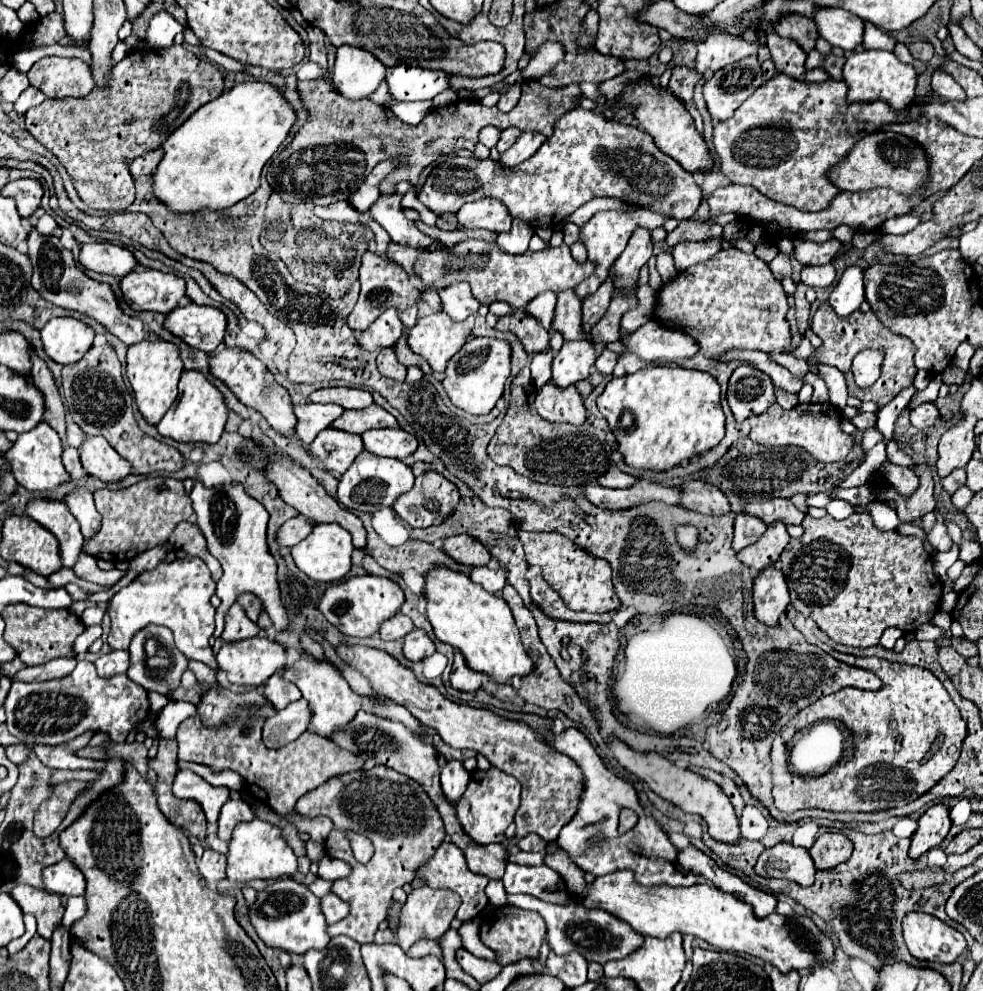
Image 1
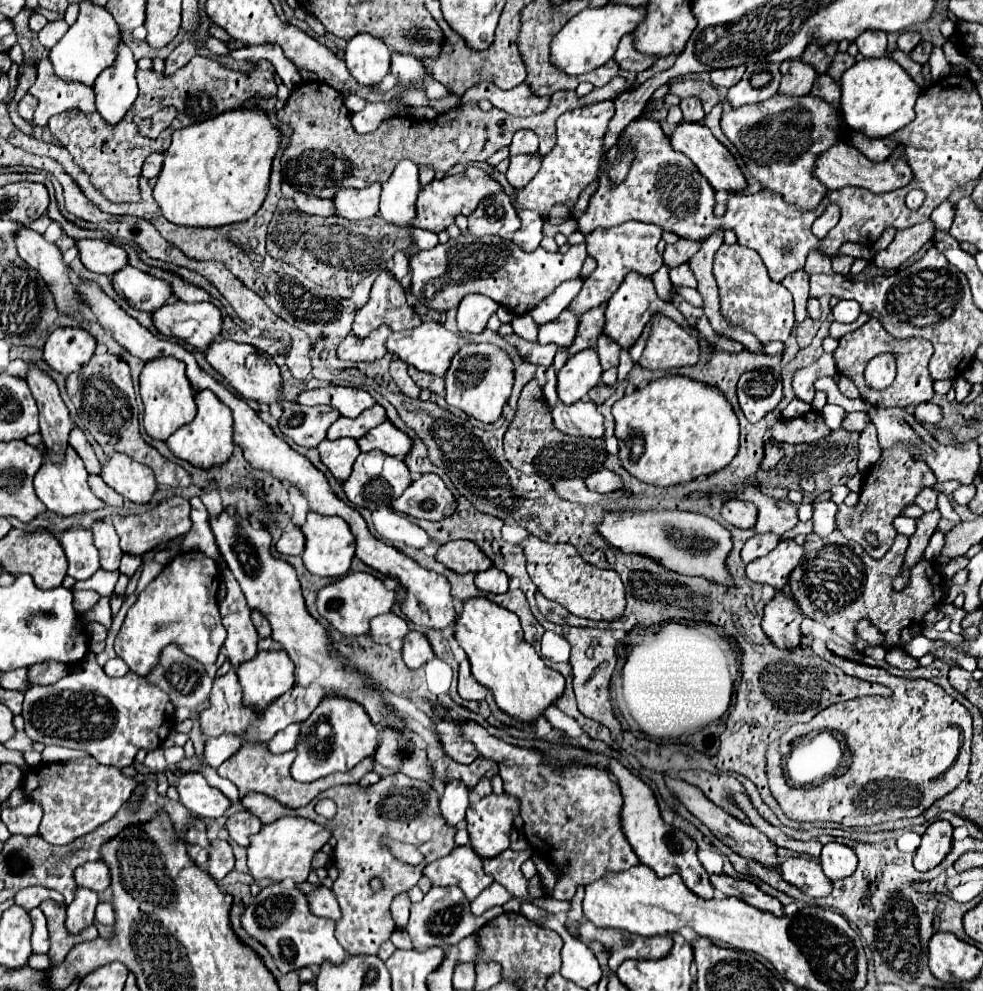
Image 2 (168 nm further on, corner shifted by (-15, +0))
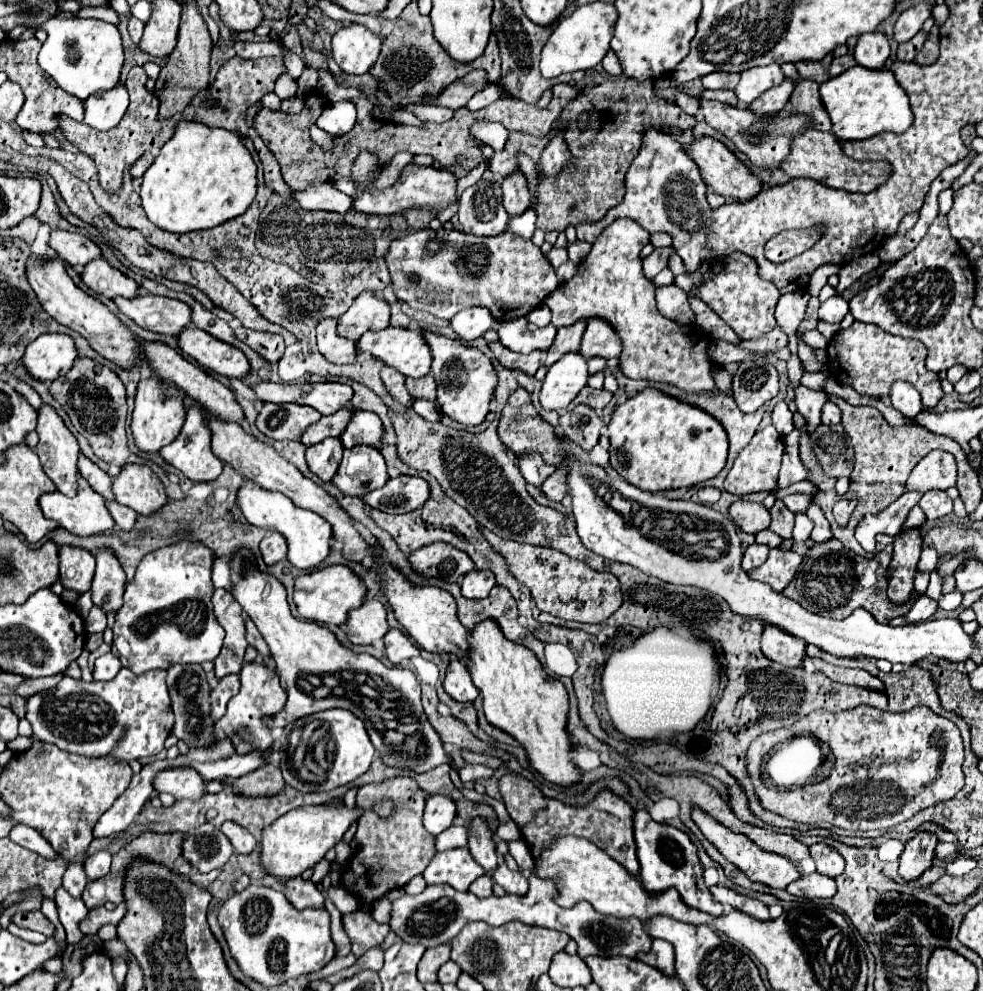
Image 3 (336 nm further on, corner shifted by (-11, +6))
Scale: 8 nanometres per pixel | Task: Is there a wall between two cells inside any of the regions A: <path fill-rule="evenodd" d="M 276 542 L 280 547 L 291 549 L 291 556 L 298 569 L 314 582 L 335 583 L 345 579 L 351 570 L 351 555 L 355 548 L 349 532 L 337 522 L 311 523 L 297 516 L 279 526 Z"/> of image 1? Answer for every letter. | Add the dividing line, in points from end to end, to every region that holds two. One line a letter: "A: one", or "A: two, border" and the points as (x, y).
A: two, border (313, 523), (307, 536), (291, 549)

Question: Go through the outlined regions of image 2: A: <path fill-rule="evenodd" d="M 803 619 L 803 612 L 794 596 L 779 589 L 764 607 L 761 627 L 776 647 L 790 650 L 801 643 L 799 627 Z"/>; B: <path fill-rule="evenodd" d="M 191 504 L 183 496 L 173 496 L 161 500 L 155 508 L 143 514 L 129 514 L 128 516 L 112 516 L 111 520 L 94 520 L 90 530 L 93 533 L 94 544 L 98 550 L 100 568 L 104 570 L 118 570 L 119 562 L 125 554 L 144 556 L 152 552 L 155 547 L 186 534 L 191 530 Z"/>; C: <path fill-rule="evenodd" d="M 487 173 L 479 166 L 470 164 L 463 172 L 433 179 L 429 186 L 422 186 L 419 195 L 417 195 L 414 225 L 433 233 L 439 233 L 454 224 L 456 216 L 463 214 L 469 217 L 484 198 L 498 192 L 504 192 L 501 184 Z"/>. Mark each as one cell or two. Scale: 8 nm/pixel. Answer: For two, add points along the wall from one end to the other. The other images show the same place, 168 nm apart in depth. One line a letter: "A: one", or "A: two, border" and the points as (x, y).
A: one
B: two, border (111, 520), (119, 539), (119, 547), (124, 552)
C: one

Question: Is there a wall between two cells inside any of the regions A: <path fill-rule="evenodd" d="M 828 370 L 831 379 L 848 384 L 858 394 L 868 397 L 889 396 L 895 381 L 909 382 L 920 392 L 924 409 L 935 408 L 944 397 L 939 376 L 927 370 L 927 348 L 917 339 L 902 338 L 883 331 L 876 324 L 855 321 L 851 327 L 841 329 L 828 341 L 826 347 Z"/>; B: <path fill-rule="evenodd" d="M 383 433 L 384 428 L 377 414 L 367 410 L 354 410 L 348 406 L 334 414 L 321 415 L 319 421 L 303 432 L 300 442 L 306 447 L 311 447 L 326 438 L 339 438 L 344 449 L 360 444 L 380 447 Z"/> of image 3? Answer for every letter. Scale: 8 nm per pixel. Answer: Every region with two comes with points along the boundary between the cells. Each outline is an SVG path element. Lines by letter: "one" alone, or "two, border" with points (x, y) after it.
A: one
B: two, border (354, 410), (345, 428), (338, 435), (339, 437)

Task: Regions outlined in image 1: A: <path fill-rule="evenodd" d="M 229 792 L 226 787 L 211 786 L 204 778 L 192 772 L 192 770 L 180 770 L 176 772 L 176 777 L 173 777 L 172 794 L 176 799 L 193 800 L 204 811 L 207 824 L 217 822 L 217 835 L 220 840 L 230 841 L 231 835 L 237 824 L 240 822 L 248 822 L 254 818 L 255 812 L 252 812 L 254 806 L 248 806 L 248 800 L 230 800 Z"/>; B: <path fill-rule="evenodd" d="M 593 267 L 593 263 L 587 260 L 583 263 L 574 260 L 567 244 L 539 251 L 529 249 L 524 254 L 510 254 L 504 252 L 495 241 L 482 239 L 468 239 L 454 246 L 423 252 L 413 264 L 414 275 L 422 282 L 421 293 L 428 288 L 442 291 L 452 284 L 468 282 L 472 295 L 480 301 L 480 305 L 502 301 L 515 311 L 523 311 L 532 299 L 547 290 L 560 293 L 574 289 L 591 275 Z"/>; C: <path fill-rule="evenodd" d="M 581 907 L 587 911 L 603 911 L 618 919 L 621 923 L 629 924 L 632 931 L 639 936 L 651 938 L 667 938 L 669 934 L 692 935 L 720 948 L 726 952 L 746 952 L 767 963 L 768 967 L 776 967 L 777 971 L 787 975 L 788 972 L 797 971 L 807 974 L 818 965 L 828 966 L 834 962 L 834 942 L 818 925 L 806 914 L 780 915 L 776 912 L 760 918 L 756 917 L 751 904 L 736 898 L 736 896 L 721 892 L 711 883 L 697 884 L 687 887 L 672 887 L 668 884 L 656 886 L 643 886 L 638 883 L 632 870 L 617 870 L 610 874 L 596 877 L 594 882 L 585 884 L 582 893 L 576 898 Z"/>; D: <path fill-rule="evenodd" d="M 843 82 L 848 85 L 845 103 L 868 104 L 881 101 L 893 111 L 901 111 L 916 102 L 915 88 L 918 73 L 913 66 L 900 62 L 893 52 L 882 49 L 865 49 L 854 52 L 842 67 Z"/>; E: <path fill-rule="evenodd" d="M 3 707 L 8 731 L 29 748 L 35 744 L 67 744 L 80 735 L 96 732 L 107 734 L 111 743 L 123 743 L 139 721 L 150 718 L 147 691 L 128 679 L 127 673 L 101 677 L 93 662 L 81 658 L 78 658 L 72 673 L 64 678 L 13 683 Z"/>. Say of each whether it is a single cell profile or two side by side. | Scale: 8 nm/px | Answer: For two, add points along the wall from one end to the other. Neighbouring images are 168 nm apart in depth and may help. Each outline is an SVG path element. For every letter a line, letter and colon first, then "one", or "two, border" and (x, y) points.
A: two, border (228, 798), (219, 809), (219, 814), (216, 817), (217, 821)
B: one
C: one
D: one
E: one

